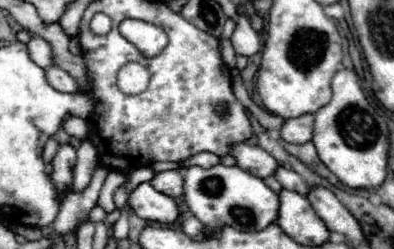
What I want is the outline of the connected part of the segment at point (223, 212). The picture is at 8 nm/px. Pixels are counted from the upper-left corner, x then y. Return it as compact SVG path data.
M216 164L208 170L198 166L184 170L184 198L190 212L210 232L218 232L224 226L232 226L240 232L260 232L276 222L280 210L278 194L272 192L262 178L256 178L238 166L228 168L224 164Z

